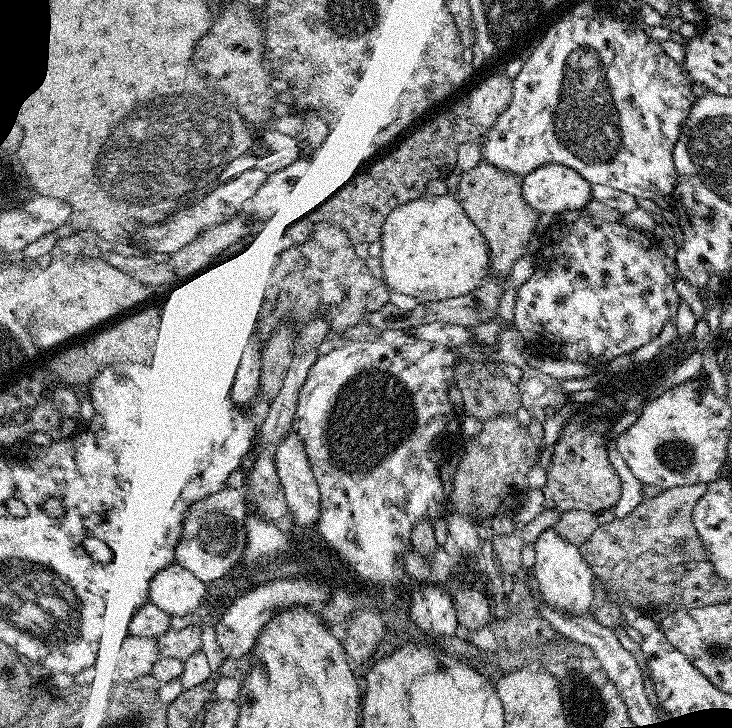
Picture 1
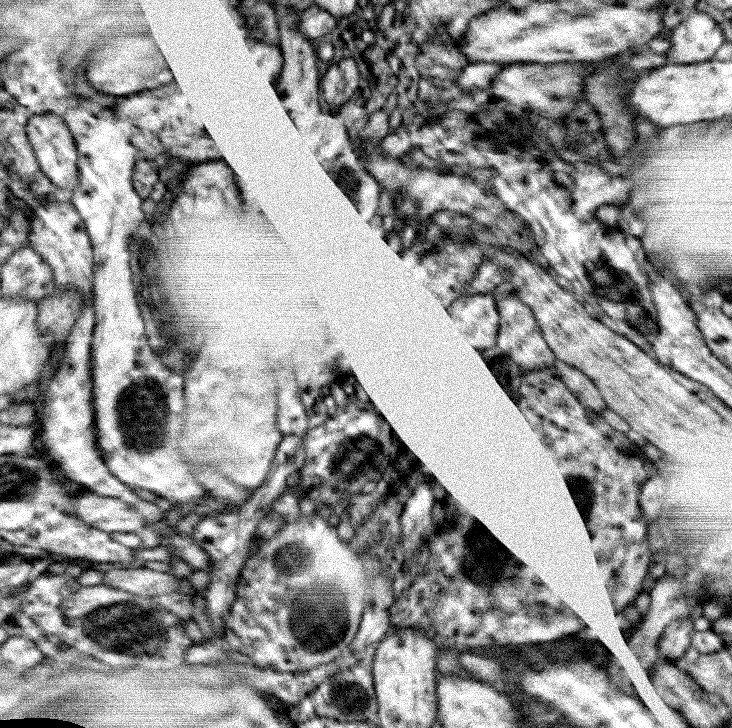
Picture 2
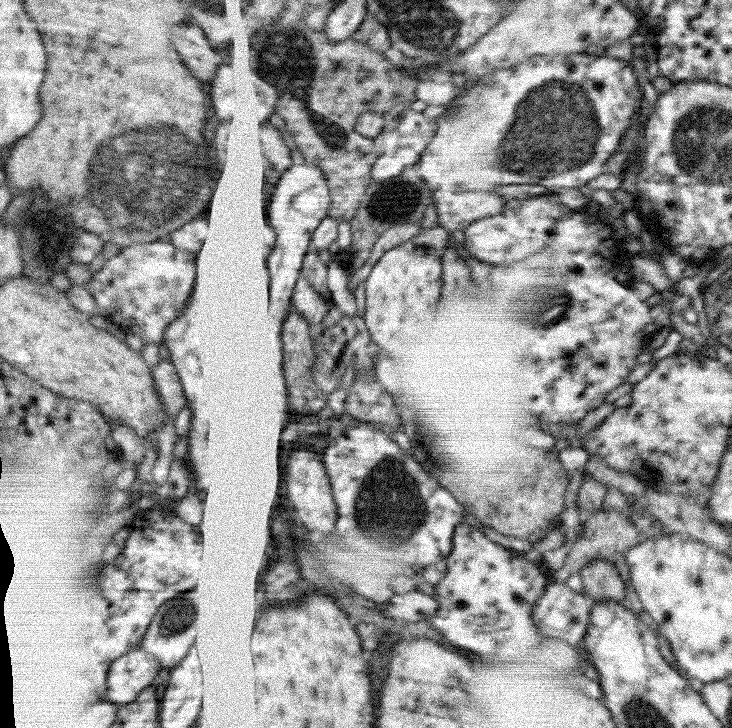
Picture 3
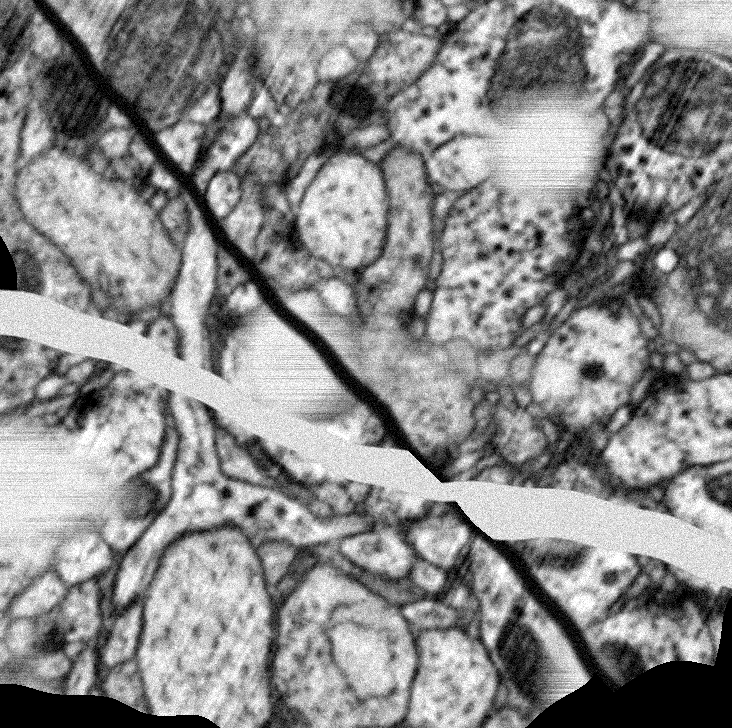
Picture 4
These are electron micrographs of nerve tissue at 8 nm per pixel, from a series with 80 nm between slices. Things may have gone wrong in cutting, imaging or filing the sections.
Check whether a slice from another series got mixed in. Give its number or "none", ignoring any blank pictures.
2

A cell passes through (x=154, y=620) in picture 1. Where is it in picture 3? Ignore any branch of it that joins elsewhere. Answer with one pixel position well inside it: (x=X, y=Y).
(x=99, y=719)

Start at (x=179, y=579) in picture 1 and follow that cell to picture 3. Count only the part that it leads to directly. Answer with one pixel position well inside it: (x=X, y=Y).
(x=132, y=675)

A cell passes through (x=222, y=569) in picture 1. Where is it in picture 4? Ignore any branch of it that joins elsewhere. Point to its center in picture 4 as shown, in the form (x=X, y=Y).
(x=129, y=516)

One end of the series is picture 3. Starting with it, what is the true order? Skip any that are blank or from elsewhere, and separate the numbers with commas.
3, 4, 1

